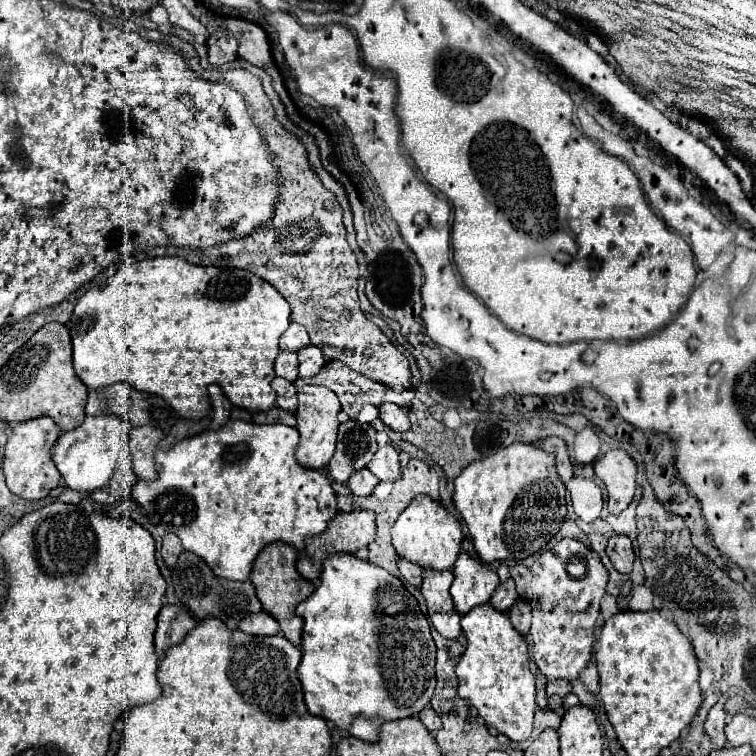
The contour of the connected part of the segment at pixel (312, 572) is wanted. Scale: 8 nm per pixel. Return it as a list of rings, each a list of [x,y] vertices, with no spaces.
[[[358,510],[358,512],[338,512],[336,518],[328,524],[326,532],[318,534],[318,536],[312,536],[306,540],[306,548],[298,554],[298,572],[310,580],[310,582],[316,582],[320,572],[322,572],[322,564],[328,556],[332,554],[356,554],[360,548],[368,546],[374,538],[376,538],[376,522],[374,522],[374,512],[368,512],[368,510]]]

